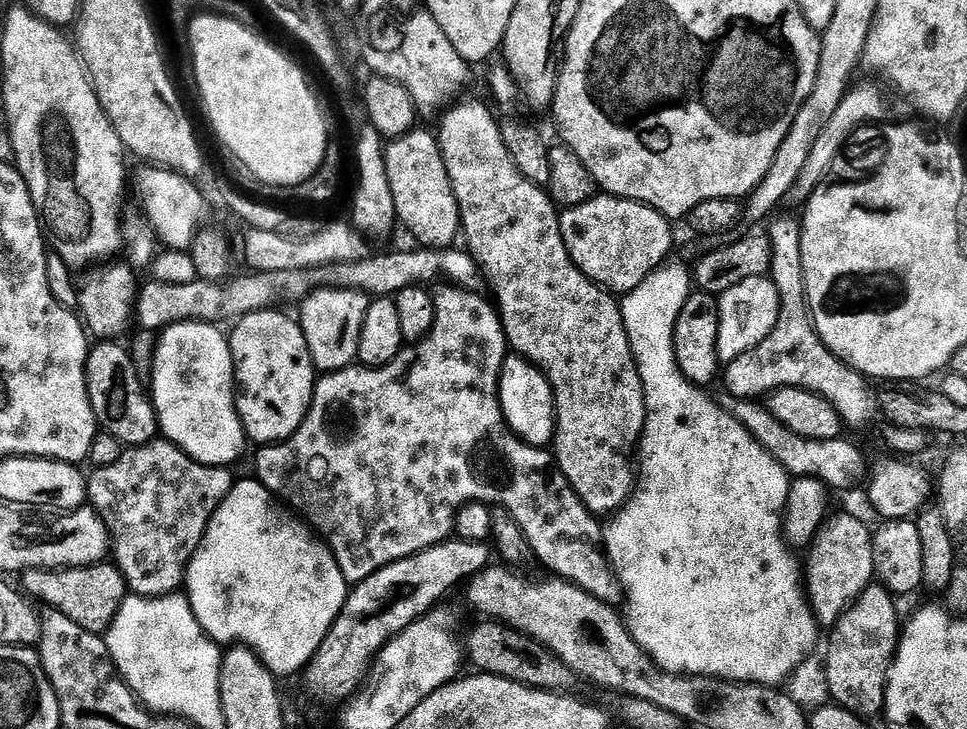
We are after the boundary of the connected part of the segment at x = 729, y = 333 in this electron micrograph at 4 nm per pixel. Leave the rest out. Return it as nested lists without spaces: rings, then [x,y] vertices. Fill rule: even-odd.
[[[768,276],[747,279],[719,297],[720,329],[718,330],[718,354],[721,365],[735,364],[741,356],[752,352],[772,333],[780,320],[780,299],[774,282]]]

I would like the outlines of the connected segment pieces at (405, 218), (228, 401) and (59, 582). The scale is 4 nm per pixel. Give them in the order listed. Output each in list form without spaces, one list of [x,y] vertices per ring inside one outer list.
[[[413,130],[384,149],[386,178],[394,194],[396,218],[412,231],[420,244],[435,250],[448,250],[462,232],[460,207],[446,170],[446,162],[440,153],[440,142],[435,135]]]
[[[185,320],[183,324],[171,324],[159,333],[160,345],[156,348],[156,357],[152,360],[152,384],[150,380],[150,399],[152,407],[156,409],[156,419],[159,431],[163,439],[177,444],[191,460],[196,460],[200,464],[211,464],[213,466],[232,466],[232,463],[244,452],[246,437],[244,427],[240,421],[240,415],[236,409],[236,397],[238,395],[238,385],[236,382],[236,363],[232,360],[232,345],[229,337],[219,332],[217,325],[212,322],[197,322],[195,320]]]
[[[112,562],[91,564],[85,568],[28,568],[19,577],[19,587],[33,601],[49,604],[49,609],[70,618],[82,630],[104,634],[120,612],[122,602],[130,594],[120,569]]]

